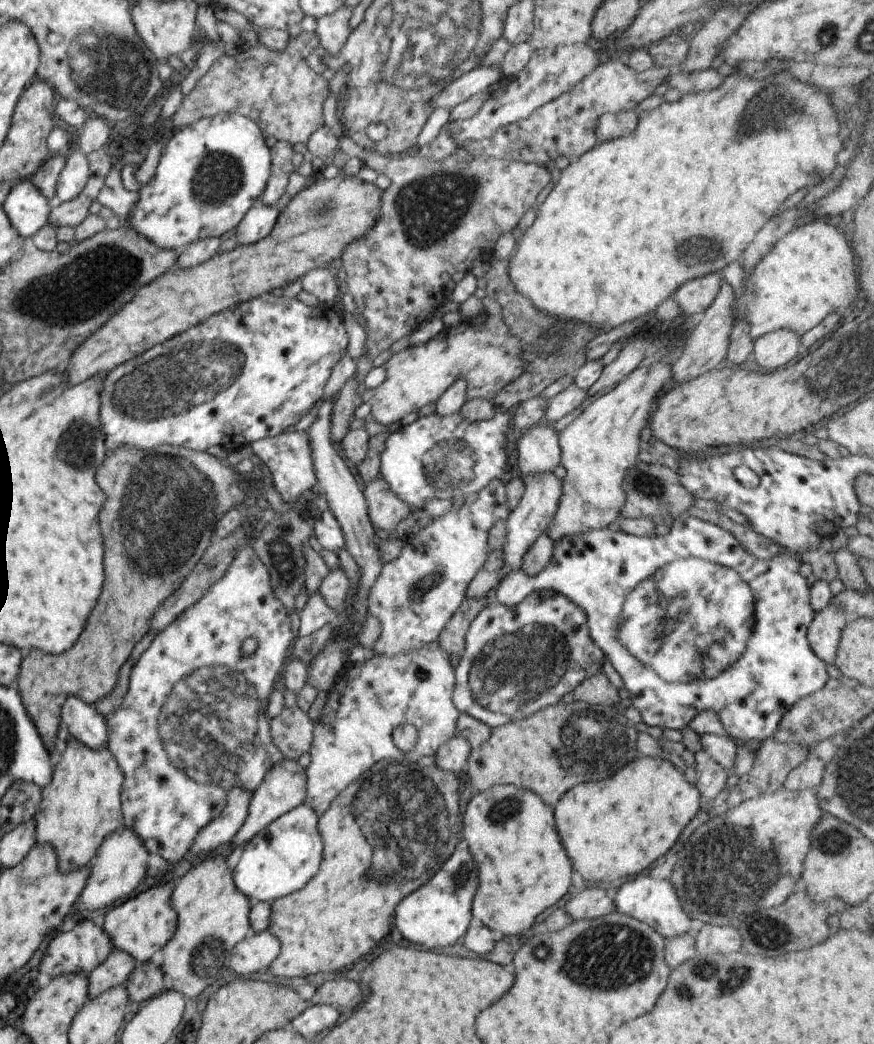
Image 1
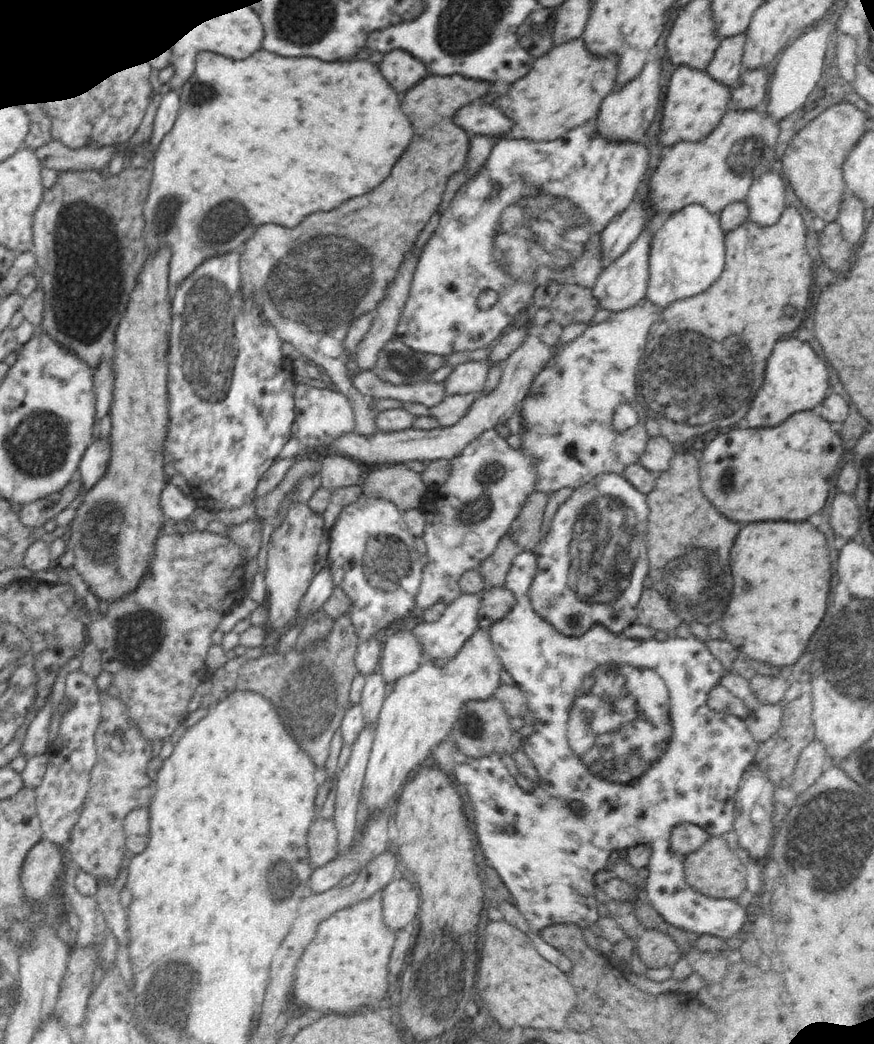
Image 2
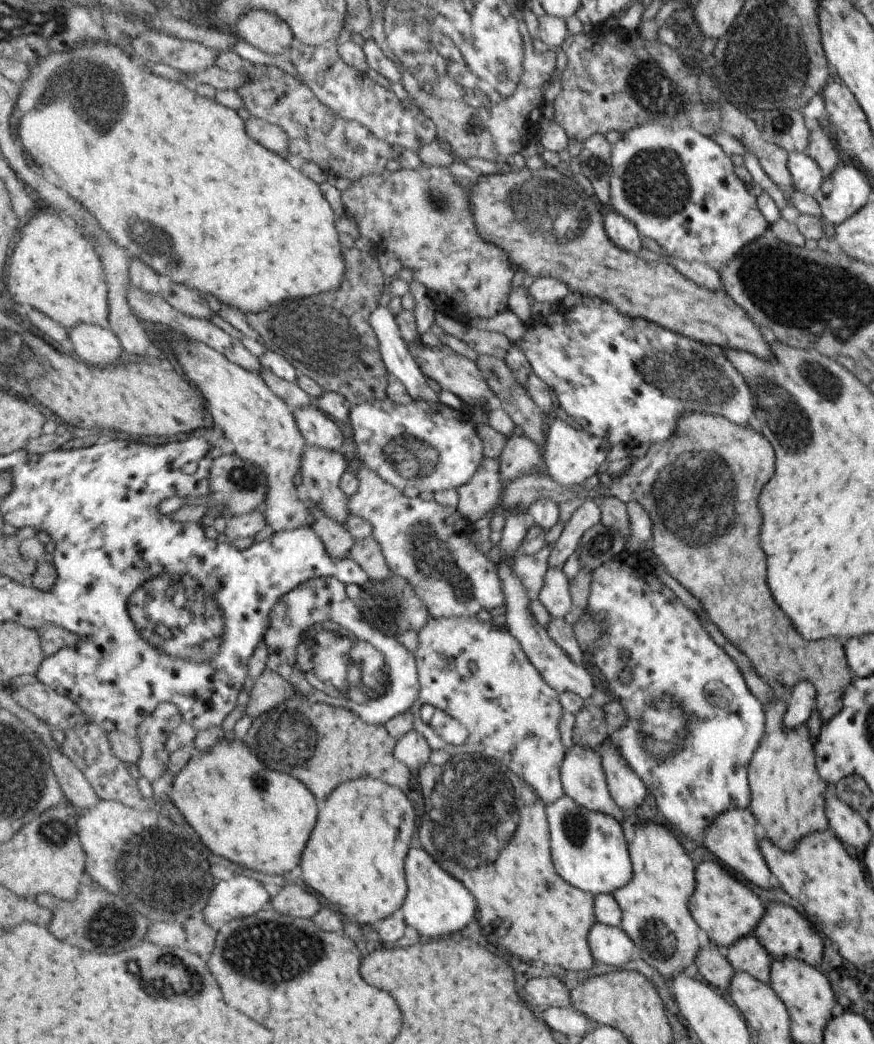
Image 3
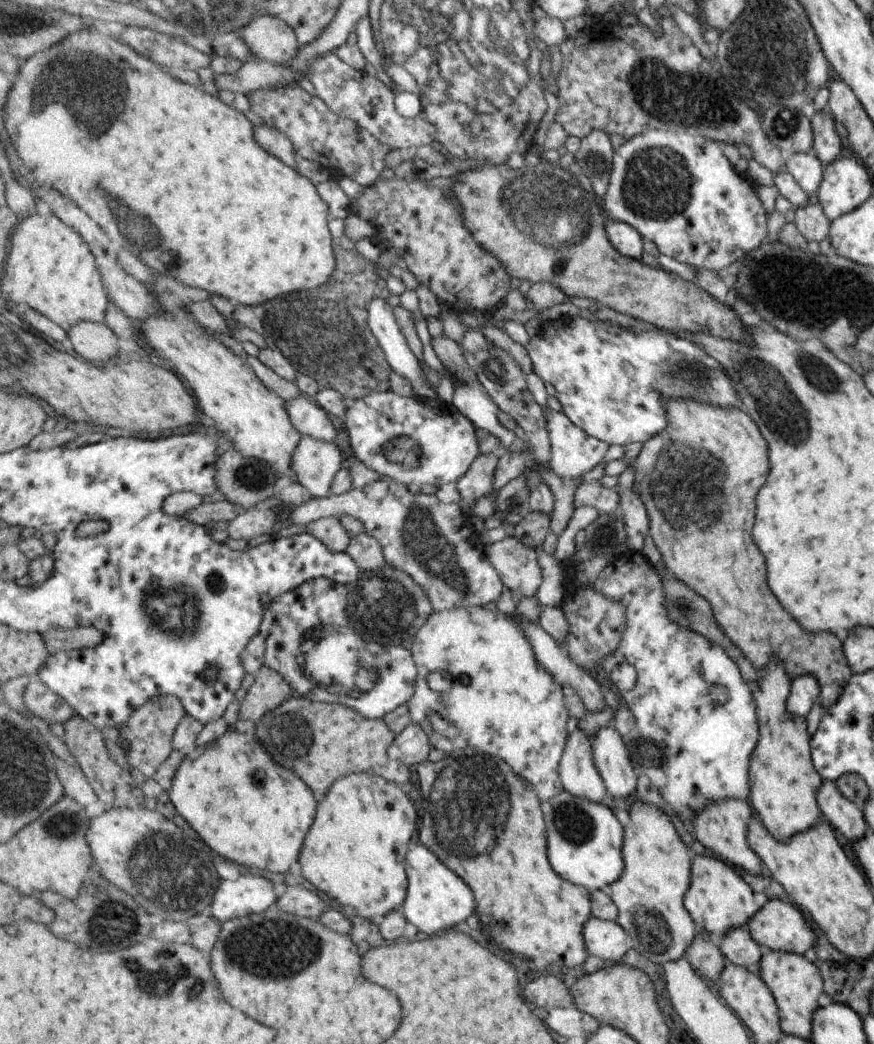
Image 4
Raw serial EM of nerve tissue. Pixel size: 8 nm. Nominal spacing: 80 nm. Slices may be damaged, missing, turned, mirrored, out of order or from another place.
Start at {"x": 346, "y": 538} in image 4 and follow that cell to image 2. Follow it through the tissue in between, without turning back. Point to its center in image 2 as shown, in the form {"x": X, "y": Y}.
{"x": 496, "y": 604}

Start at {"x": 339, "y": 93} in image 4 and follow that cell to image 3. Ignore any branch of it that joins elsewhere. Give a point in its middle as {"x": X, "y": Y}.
{"x": 350, "y": 96}

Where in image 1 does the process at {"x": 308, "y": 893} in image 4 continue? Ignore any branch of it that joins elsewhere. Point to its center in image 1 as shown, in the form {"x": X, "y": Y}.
{"x": 591, "y": 903}

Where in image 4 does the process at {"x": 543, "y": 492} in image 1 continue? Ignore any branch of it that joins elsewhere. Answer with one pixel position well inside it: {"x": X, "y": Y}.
{"x": 315, "y": 461}

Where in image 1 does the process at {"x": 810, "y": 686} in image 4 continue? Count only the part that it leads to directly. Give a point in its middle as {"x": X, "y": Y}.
{"x": 86, "y": 725}

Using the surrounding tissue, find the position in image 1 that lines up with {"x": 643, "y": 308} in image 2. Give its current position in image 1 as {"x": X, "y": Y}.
{"x": 315, "y": 794}

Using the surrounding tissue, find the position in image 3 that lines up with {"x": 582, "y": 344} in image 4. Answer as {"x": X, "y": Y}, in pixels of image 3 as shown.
{"x": 582, "y": 344}

